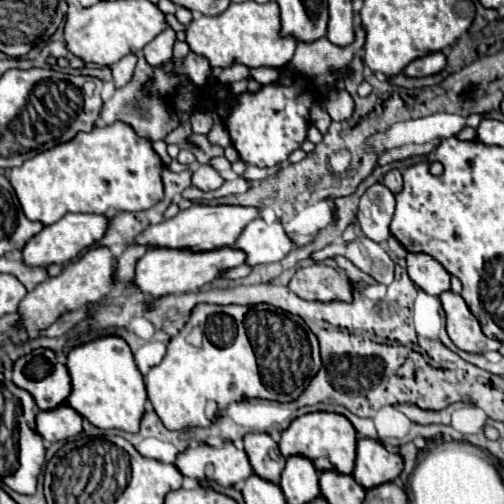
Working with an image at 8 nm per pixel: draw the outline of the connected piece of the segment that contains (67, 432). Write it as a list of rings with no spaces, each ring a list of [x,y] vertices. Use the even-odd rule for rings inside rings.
[[[68,404],[56,406],[54,410],[38,412],[36,428],[48,442],[58,442],[82,432],[82,416]]]

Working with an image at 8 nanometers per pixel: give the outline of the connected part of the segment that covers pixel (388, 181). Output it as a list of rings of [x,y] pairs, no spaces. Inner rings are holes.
[[[390,170],[386,176],[384,176],[384,180],[382,180],[382,184],[384,186],[388,186],[394,194],[396,192],[400,192],[400,188],[402,188],[402,174],[400,174],[400,170]]]

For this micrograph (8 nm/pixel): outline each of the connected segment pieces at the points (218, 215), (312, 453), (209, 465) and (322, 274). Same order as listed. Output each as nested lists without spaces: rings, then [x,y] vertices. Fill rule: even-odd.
[[[192,204],[188,210],[180,210],[178,216],[160,222],[158,226],[146,228],[136,242],[146,246],[166,246],[166,248],[192,248],[192,250],[214,250],[222,246],[232,246],[238,240],[238,234],[246,228],[248,222],[260,216],[260,210],[254,206],[230,206],[230,204]]]
[[[310,412],[294,418],[292,424],[282,432],[280,452],[284,458],[294,454],[306,456],[318,470],[336,470],[342,474],[352,474],[356,458],[356,430],[342,414]]]
[[[224,442],[220,448],[208,444],[188,446],[178,454],[176,466],[184,476],[194,480],[216,480],[222,486],[234,486],[252,474],[246,452],[234,442]]]
[[[312,264],[298,268],[290,282],[290,290],[304,300],[318,300],[318,302],[352,300],[348,280],[338,270],[326,264]]]

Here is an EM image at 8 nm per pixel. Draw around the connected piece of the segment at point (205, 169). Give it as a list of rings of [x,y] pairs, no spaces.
[[[202,164],[194,174],[192,174],[192,184],[200,190],[216,190],[224,184],[224,178],[210,166]]]

